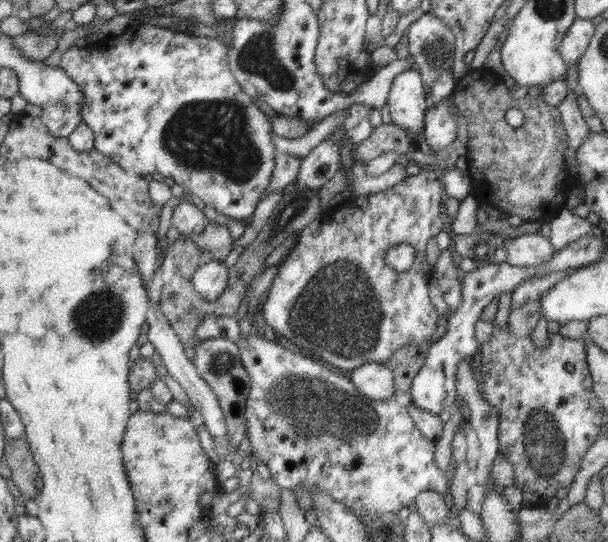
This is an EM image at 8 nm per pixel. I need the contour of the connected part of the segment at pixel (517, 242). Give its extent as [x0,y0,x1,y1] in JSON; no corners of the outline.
[501,233,554,267]

